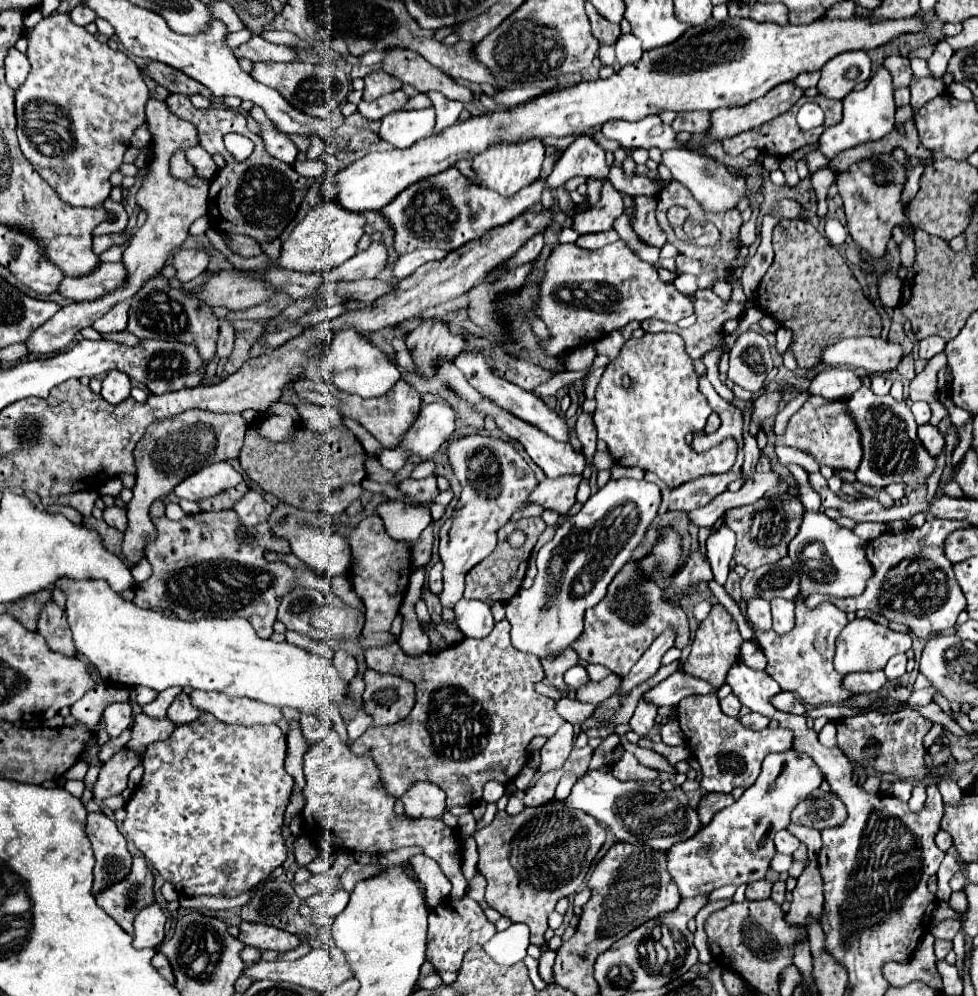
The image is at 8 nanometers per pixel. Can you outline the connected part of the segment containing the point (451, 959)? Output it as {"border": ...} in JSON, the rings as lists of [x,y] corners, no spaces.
{"border":[[[465,897],[463,905],[467,905],[467,911],[461,911],[461,913],[451,913],[451,909],[447,911],[447,909],[443,909],[443,905],[439,905],[435,911],[429,913],[427,957],[431,959],[435,971],[441,971],[441,969],[459,971],[467,949],[471,949],[473,945],[485,945],[497,933],[495,925],[485,917],[479,903],[473,903]]]}

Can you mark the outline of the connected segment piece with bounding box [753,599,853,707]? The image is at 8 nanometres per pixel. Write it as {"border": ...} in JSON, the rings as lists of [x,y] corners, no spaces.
{"border":[[[829,599],[819,603],[819,607],[809,609],[803,601],[797,601],[795,607],[795,627],[779,635],[773,629],[759,631],[753,629],[757,635],[757,643],[761,645],[765,657],[767,657],[767,673],[779,683],[783,691],[791,691],[797,697],[801,697],[805,703],[819,707],[819,705],[839,705],[853,697],[849,689],[843,689],[845,675],[837,673],[833,667],[833,655],[835,655],[835,639],[841,633],[841,629],[849,623],[847,613],[837,609]]]}

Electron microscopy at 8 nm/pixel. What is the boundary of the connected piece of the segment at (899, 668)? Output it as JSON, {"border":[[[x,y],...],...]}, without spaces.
{"border":[[[895,655],[889,659],[887,667],[885,667],[885,675],[887,679],[899,679],[903,673],[905,673],[905,667],[907,667],[907,657],[905,655]]]}

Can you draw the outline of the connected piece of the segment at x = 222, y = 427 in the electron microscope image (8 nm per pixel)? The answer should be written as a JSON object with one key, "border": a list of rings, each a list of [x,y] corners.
{"border":[[[201,409],[183,411],[175,417],[155,421],[147,427],[145,435],[139,439],[135,447],[137,483],[133,487],[133,499],[127,505],[128,525],[125,531],[125,541],[123,541],[123,555],[127,559],[137,563],[145,555],[143,545],[154,538],[148,537],[153,529],[149,505],[157,497],[167,497],[179,481],[195,473],[199,467],[209,465],[213,461],[235,459],[239,455],[239,449],[243,447],[245,429],[247,429],[247,421],[241,415],[211,413],[211,411],[201,411]]]}

